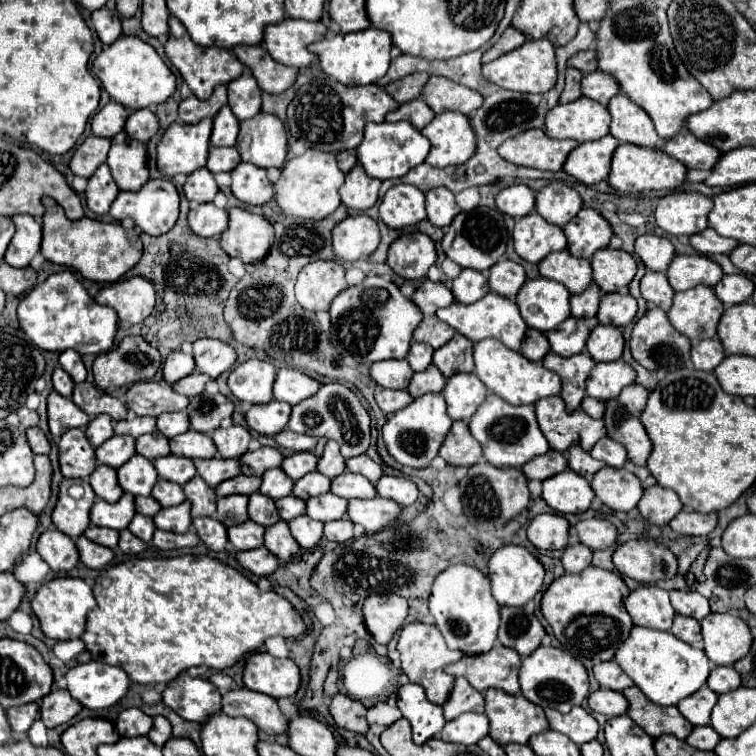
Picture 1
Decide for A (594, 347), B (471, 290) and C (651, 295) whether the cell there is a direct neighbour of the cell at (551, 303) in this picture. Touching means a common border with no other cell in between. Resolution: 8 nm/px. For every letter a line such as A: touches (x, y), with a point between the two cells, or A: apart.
A: apart
B: apart
C: apart

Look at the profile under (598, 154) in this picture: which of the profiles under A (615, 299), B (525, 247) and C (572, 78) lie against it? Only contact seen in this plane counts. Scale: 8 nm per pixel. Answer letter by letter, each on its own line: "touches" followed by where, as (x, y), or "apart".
A: apart
B: apart
C: apart

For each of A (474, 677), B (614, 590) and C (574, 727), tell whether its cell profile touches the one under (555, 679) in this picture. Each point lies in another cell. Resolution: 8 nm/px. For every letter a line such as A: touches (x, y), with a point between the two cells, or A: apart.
A: touches (518, 675)
B: touches (569, 653)
C: touches (560, 711)

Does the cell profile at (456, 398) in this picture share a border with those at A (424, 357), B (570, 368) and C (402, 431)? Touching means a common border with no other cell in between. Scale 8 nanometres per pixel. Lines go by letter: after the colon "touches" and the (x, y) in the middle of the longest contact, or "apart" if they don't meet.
A: apart
B: apart
C: touches (445, 407)

